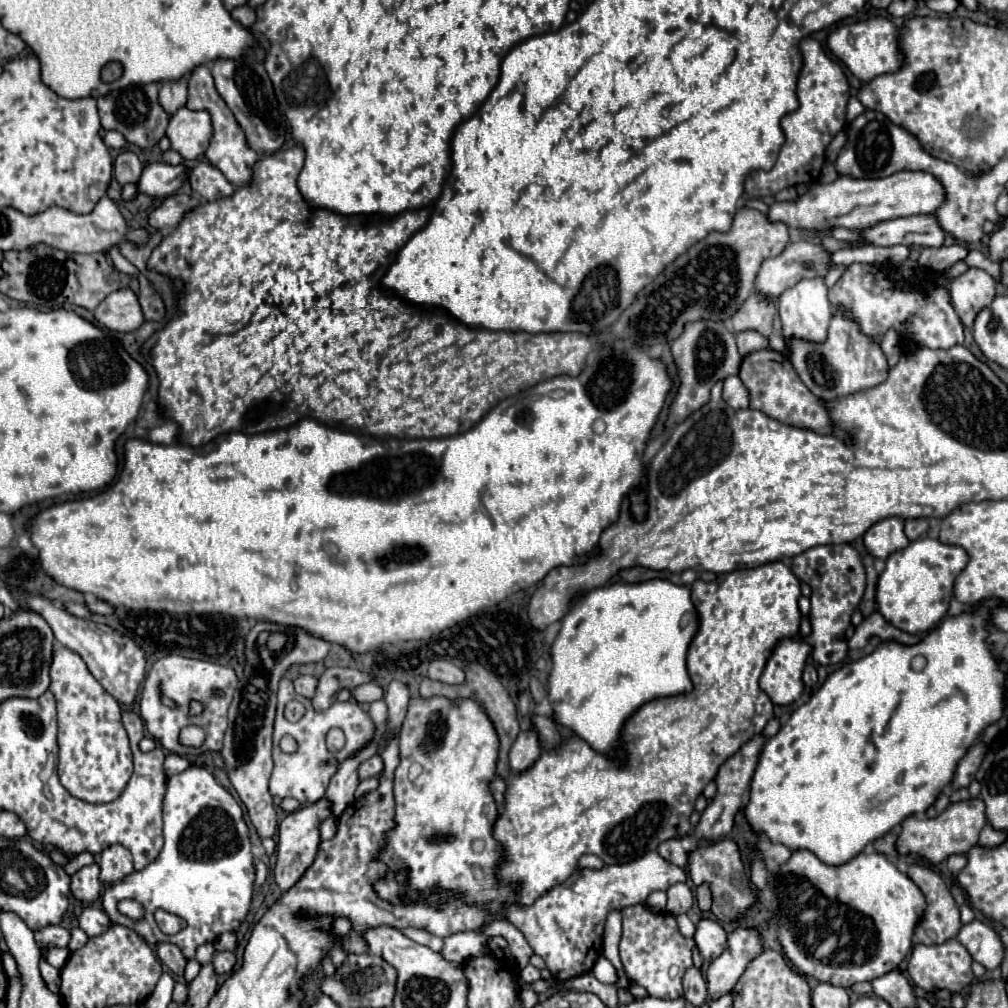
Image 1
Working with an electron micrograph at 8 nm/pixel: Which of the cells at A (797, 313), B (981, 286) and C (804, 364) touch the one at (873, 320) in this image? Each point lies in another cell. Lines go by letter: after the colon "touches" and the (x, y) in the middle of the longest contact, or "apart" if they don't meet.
A: touches (829, 299)
B: touches (955, 310)
C: touches (857, 322)

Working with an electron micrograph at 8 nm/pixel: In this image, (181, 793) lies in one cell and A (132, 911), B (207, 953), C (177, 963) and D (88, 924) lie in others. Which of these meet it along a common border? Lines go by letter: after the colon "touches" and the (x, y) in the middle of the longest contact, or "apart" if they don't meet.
A: touches (128, 916)
B: touches (201, 944)
C: touches (176, 945)
D: touches (105, 912)

